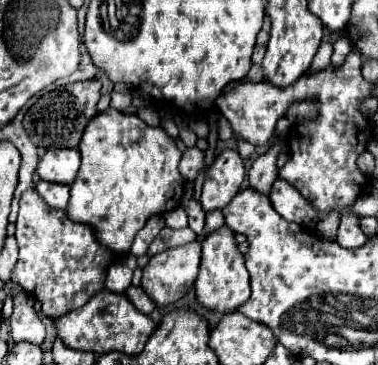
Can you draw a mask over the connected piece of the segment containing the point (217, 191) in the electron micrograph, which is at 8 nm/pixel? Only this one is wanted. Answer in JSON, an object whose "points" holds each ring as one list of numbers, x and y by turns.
{"points":[[222,151,204,175,200,197,200,205,204,207,204,211,226,207,226,203,230,203,230,199,240,191,244,175,246,169,238,151]]}

